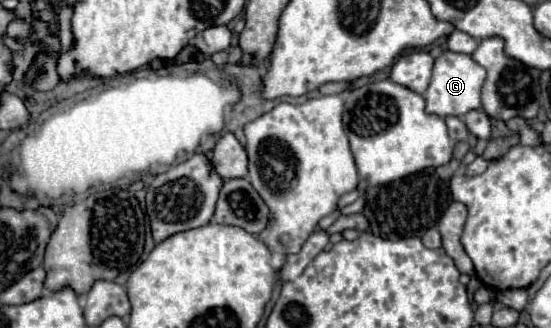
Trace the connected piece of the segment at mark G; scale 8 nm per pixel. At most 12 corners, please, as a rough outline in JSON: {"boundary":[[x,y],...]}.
{"boundary":[[445,50],[423,98],[427,112],[481,108],[485,68]]}

